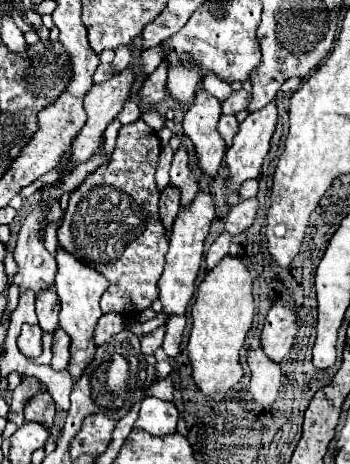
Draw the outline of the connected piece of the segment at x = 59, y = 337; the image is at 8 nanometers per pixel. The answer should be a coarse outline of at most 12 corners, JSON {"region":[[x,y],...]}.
{"region":[[59,327],[53,335],[53,369],[69,365],[69,335]]}

